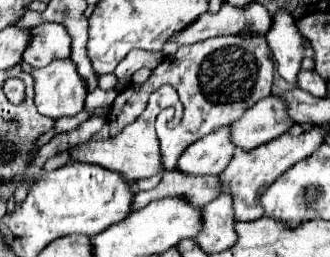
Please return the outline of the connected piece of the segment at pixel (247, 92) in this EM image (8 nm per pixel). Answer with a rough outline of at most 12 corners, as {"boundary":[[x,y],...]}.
{"boundary":[[220,35],[164,57],[114,99],[110,135],[164,83],[186,111],[160,135],[162,167],[180,147],[238,121],[270,95],[264,37]]}

